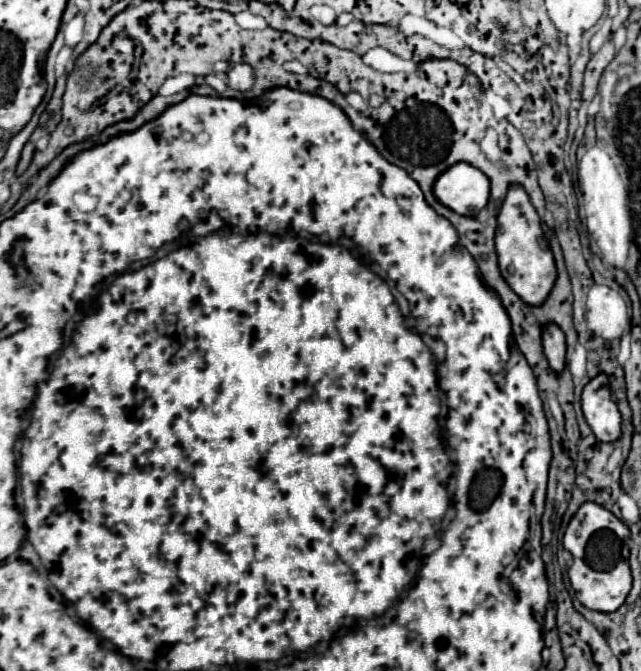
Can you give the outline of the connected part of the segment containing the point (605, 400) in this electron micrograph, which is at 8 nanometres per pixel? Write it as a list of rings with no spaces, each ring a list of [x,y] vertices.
[[[597,374],[583,388],[581,408],[587,424],[601,442],[615,442],[621,436],[621,414],[611,398],[607,374]]]

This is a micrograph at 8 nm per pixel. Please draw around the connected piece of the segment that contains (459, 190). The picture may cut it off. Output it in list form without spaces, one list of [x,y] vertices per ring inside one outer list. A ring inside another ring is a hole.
[[[467,162],[449,166],[433,184],[435,198],[461,216],[475,218],[489,200],[489,178]]]

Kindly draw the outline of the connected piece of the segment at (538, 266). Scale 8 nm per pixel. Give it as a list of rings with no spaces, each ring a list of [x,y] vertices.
[[[511,184],[509,192],[501,204],[499,216],[497,216],[497,236],[495,236],[495,250],[499,256],[499,268],[507,284],[523,302],[537,306],[547,298],[551,292],[551,286],[557,278],[553,254],[543,238],[543,230],[539,224],[539,216],[525,194],[525,190],[519,184]]]

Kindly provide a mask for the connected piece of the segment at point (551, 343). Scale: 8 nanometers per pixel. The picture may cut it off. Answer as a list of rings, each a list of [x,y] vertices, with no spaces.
[[[557,324],[543,326],[541,342],[543,342],[543,352],[549,360],[549,366],[555,372],[561,372],[565,368],[565,334],[563,334],[563,330]]]

